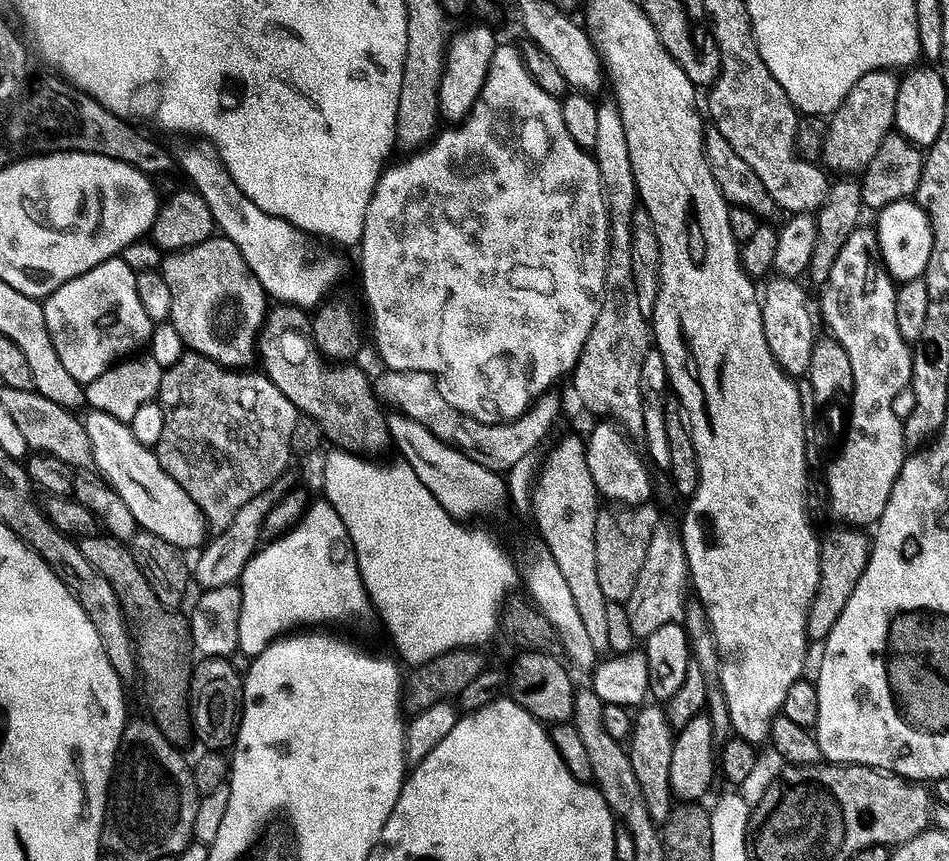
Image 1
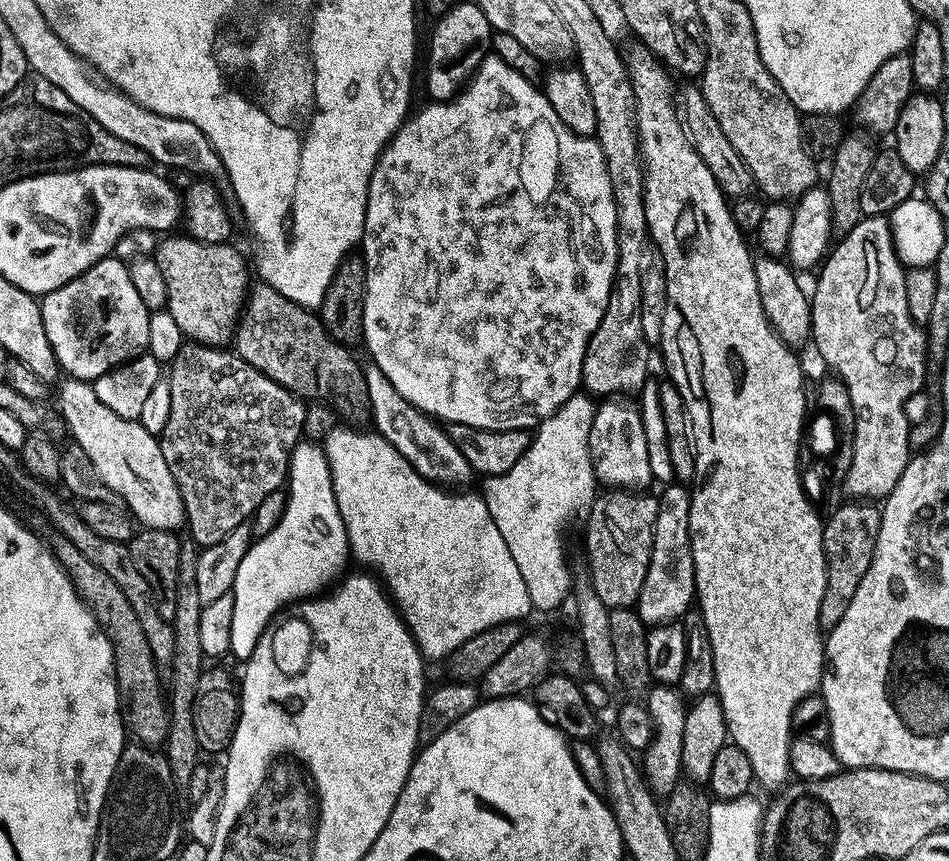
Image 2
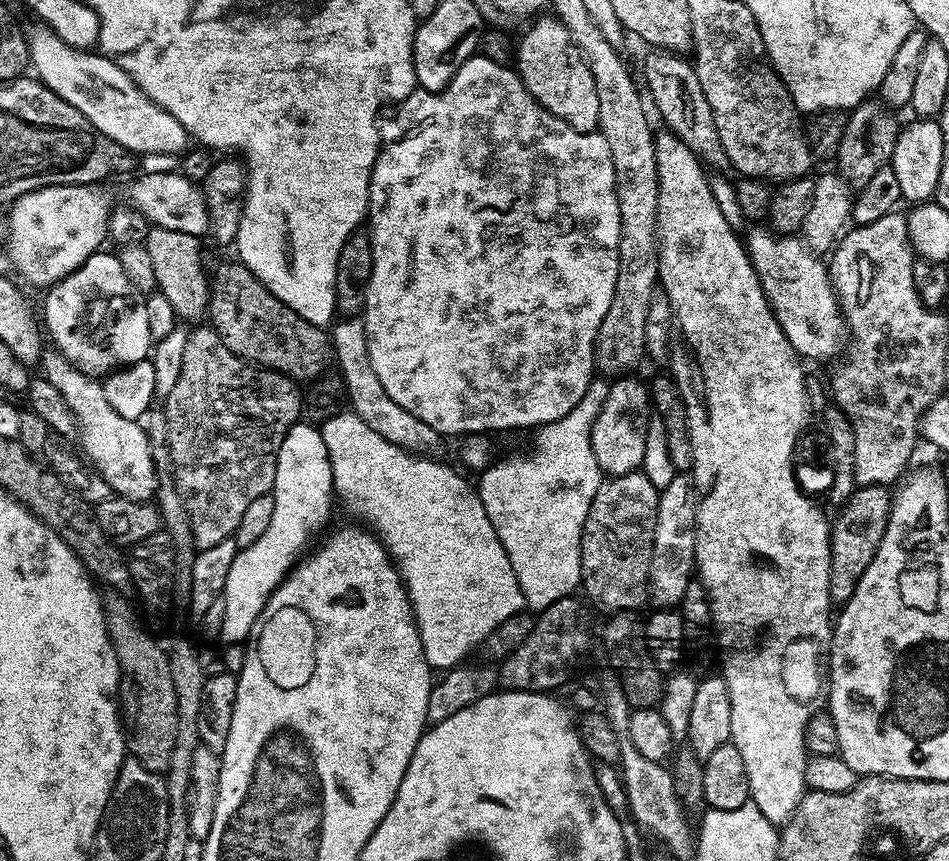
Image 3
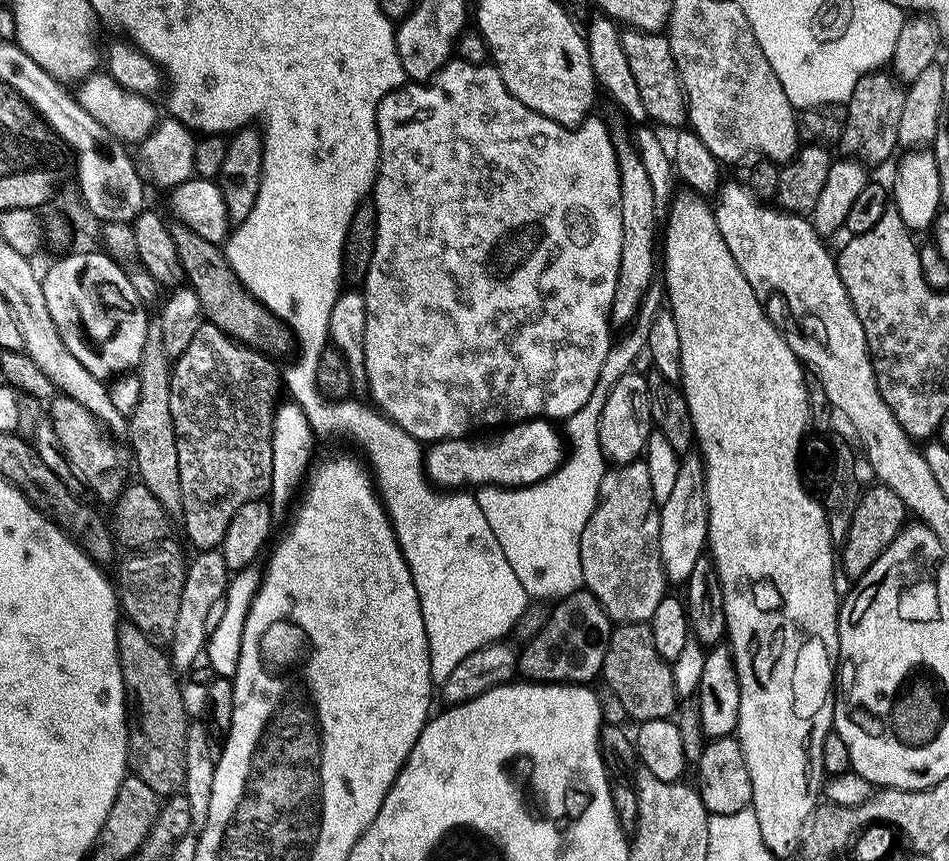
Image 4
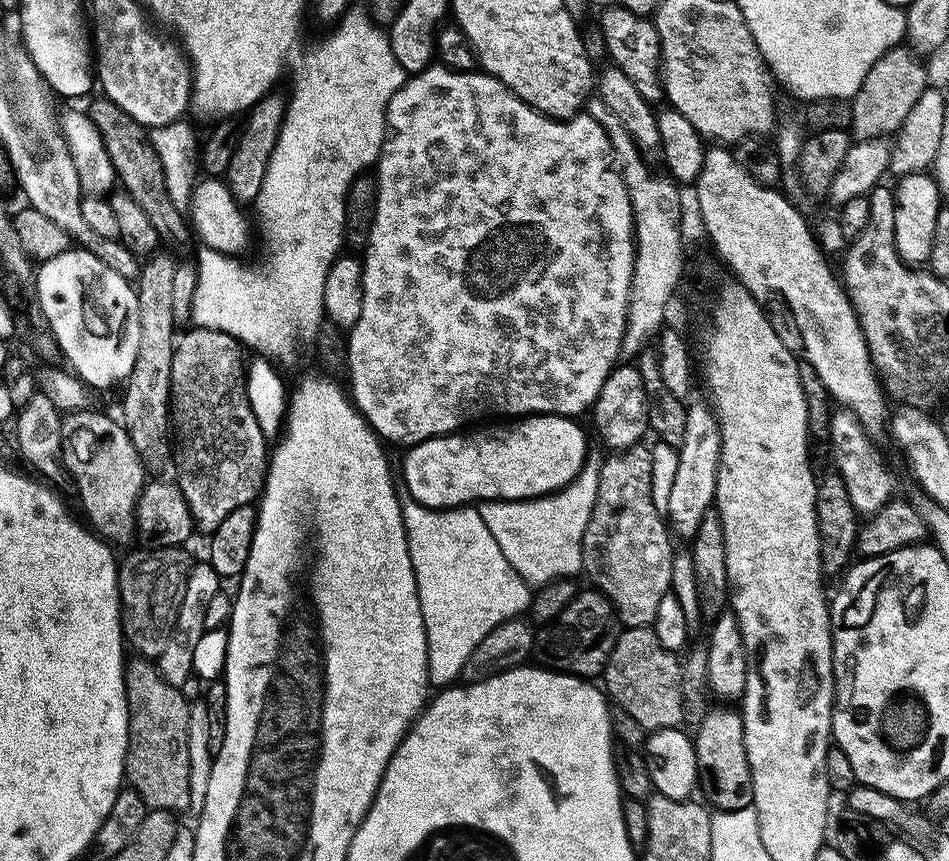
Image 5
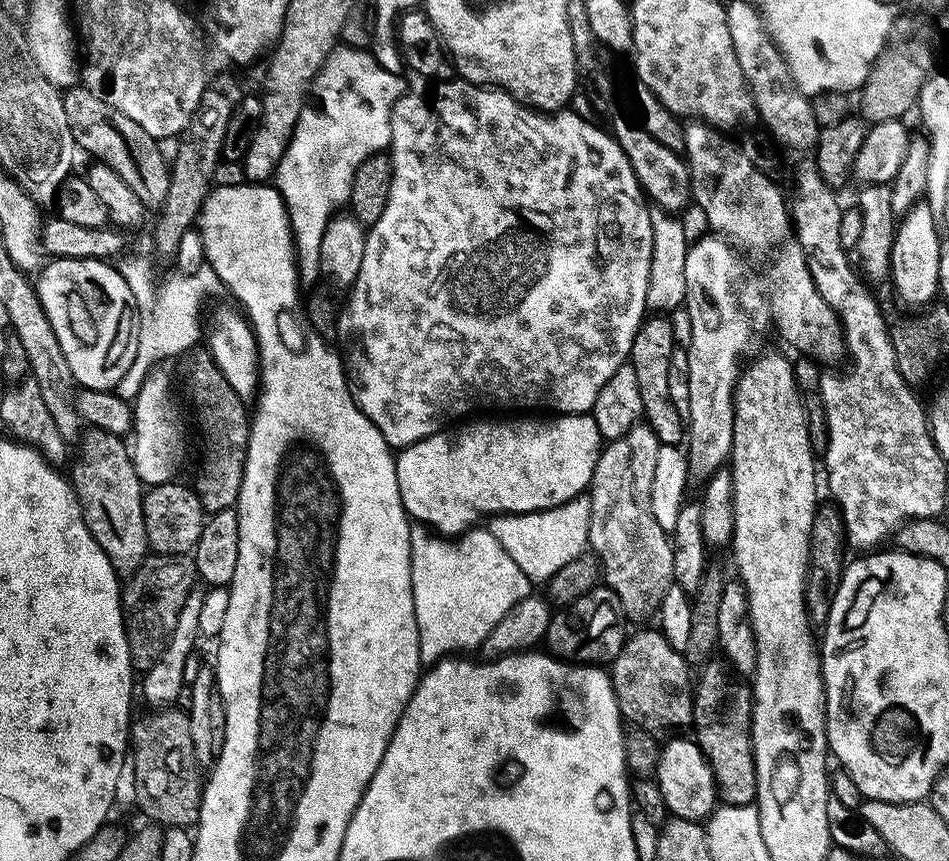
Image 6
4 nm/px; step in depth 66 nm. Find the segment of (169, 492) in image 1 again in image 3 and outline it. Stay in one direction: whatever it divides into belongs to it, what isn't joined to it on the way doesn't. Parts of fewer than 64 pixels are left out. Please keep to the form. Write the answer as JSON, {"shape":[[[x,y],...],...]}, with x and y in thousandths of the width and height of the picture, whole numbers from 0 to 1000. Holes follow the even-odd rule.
{"shape":[[[61,407],[47,408],[44,415],[45,427],[45,440],[54,444],[64,455],[65,462],[70,462],[74,476],[78,476],[83,510],[89,510],[89,520],[94,530],[92,533],[99,541],[101,538],[107,557],[110,552],[111,560],[118,566],[117,570],[123,576],[130,576],[132,581],[159,582],[168,573],[171,557],[164,554],[166,545],[160,526],[160,511],[152,501],[151,491],[129,485],[129,481],[124,481],[124,476],[112,467],[109,445]]]}

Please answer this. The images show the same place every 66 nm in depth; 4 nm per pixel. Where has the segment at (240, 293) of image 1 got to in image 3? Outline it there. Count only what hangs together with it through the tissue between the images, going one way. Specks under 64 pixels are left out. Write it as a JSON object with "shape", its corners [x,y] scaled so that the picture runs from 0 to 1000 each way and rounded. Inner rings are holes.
{"shape":[[[161,264],[154,278],[154,287],[157,290],[159,303],[162,304],[163,322],[166,338],[174,344],[183,355],[187,368],[191,373],[211,372],[221,362],[221,321],[215,317],[215,302],[211,298],[212,280],[200,272],[188,272],[188,267],[175,267],[174,265]]]}

